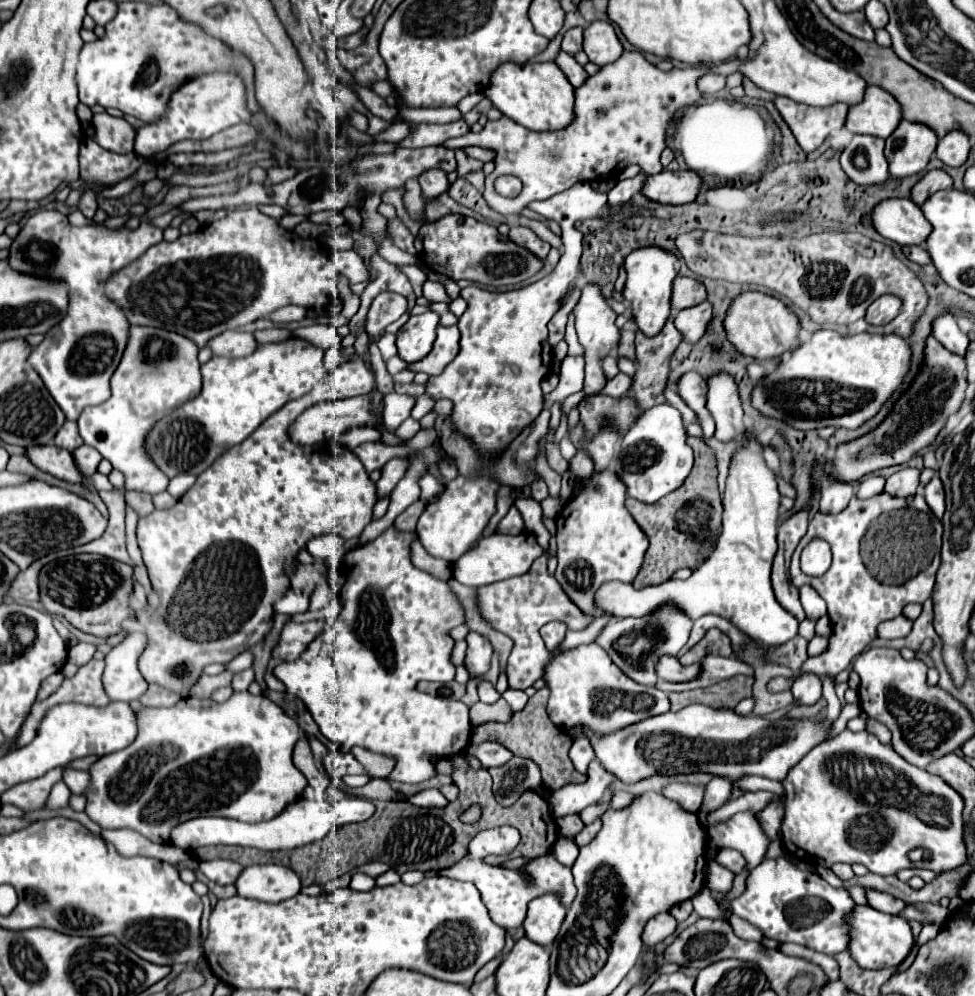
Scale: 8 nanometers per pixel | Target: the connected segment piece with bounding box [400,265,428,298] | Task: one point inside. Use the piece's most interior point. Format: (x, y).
(417, 277)

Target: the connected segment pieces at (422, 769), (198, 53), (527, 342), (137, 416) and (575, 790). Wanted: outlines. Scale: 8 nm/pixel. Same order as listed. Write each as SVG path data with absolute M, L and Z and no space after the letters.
M391 526L373 542L351 550L347 554L349 574L341 590L341 614L307 646L299 660L283 662L275 668L275 676L287 686L287 692L305 702L325 738L339 742L343 752L351 746L363 746L371 752L393 756L397 764L389 778L411 784L435 776L435 766L427 760L427 752L433 752L439 758L461 754L463 748L467 748L471 734L469 708L463 702L427 696L415 688L417 680L455 678L455 666L451 664L453 640L447 636L447 630L463 624L463 608L443 580L437 580L411 564L409 544L413 538L415 534L399 532Z
M121 2L117 16L105 26L105 36L81 48L79 100L89 108L95 104L119 108L123 114L149 124L163 114L171 92L199 72L239 72L247 86L247 110L259 112L253 90L253 66L245 56L231 52L195 24L183 22L167 4Z
M575 184L575 188L569 188L563 194L553 196L551 200L545 202L531 202L527 208L539 214L543 218L553 218L561 224L561 236L563 236L563 256L559 264L553 268L551 274L545 278L523 286L519 290L509 290L509 292L489 292L477 286L467 286L461 290L461 298L467 302L465 314L459 318L459 330L461 330L461 350L457 358L443 370L441 376L429 378L427 382L427 394L439 396L439 398L449 398L453 402L453 412L451 412L451 422L455 430L463 436L467 436L473 444L473 448L483 454L483 456L495 456L505 452L511 442L525 430L543 410L543 400L541 400L541 380L549 374L551 370L551 346L547 342L549 330L547 324L555 316L555 312L561 308L561 300L565 298L569 284L577 276L577 266L581 258L581 240L583 234L573 226L577 220L585 220L591 216L591 212L599 212L607 204L607 194L599 194L591 188L591 184Z
M131 326L129 342L121 364L111 378L111 398L99 406L87 406L77 424L85 444L99 450L115 470L125 476L125 490L159 494L169 478L151 462L145 452L149 428L169 414L169 410L193 400L201 392L197 346L175 332L147 326Z
M595 758L589 764L589 780L587 782L569 784L569 786L563 786L549 794L549 808L551 808L553 816L575 814L575 812L581 812L583 808L595 804L613 780L615 780L615 776L611 776L611 772L607 772Z

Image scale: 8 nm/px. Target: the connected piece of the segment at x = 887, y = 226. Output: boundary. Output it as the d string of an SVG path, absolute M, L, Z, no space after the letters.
M891 198L883 200L883 204L877 204L873 212L873 224L883 238L901 246L923 246L931 234L931 224L923 216L921 208L909 198Z

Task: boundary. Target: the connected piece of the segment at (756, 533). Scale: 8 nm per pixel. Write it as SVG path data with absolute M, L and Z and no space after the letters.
M743 446L731 462L723 504L723 532L711 556L697 570L693 570L687 580L667 580L641 590L635 590L631 584L623 582L607 582L595 596L597 604L619 618L639 618L665 602L673 602L677 608L685 610L691 620L697 620L705 614L719 614L767 646L783 644L795 638L799 622L787 610L779 608L771 588L771 564L777 552L775 536L779 498L781 494L775 472L765 464L763 454Z

